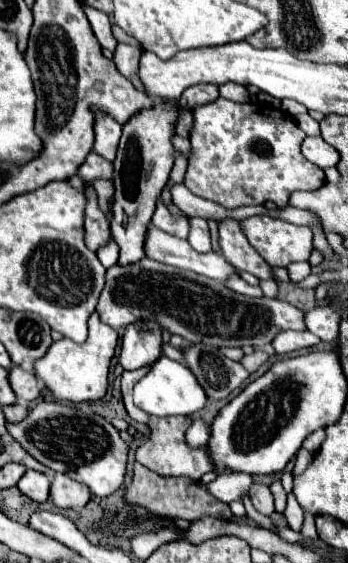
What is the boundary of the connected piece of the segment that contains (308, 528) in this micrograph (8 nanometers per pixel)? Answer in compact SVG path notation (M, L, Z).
M309 511L305 513L305 523L301 527L301 535L309 537L309 539L317 539L319 537L317 535L317 529L315 529L315 515L311 515Z

